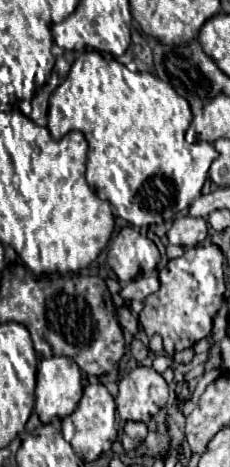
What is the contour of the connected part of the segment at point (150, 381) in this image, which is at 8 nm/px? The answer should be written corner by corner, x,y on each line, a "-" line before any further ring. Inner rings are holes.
134,367
128,375
120,379
120,393
116,397
116,411
124,421
148,423
168,401
168,385
160,373
152,367

